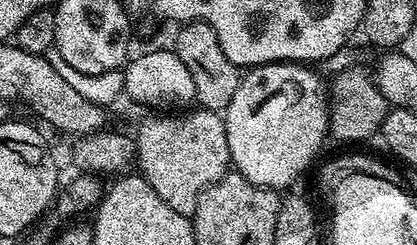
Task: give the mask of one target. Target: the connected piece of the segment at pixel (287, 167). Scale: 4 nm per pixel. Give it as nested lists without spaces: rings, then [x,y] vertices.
[[[273,63],[271,65],[257,65],[255,67],[249,68],[247,72],[243,74],[240,78],[240,82],[238,83],[238,91],[234,91],[234,99],[230,99],[230,103],[228,104],[227,109],[223,110],[222,116],[225,123],[226,129],[226,140],[229,144],[229,155],[231,157],[231,164],[234,166],[235,172],[241,173],[246,179],[250,179],[250,183],[254,183],[258,187],[266,187],[267,189],[274,189],[277,191],[284,191],[284,188],[287,185],[292,185],[295,183],[296,180],[299,179],[300,176],[303,175],[304,172],[307,171],[308,168],[312,165],[312,160],[315,159],[316,156],[320,153],[320,148],[324,145],[324,140],[329,140],[330,137],[330,97],[329,94],[326,92],[326,81],[323,81],[322,78],[319,77],[318,74],[315,73],[315,68],[309,67],[307,64],[304,63]]]

